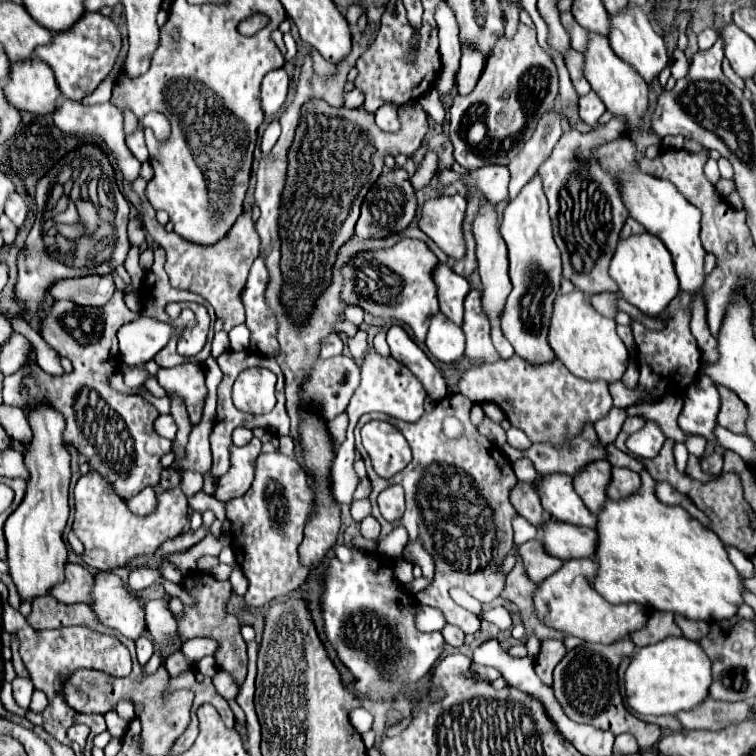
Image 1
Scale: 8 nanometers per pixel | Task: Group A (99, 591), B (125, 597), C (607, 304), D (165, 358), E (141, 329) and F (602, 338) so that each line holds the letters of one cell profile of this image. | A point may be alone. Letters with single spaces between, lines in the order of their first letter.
A B
C
D
E
F

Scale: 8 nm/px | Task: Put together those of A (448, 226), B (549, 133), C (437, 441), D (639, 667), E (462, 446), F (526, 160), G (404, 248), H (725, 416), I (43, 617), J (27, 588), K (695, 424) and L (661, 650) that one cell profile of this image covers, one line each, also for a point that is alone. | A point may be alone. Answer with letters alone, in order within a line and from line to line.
A
B F
C E
D L
G
H
I
J
K

